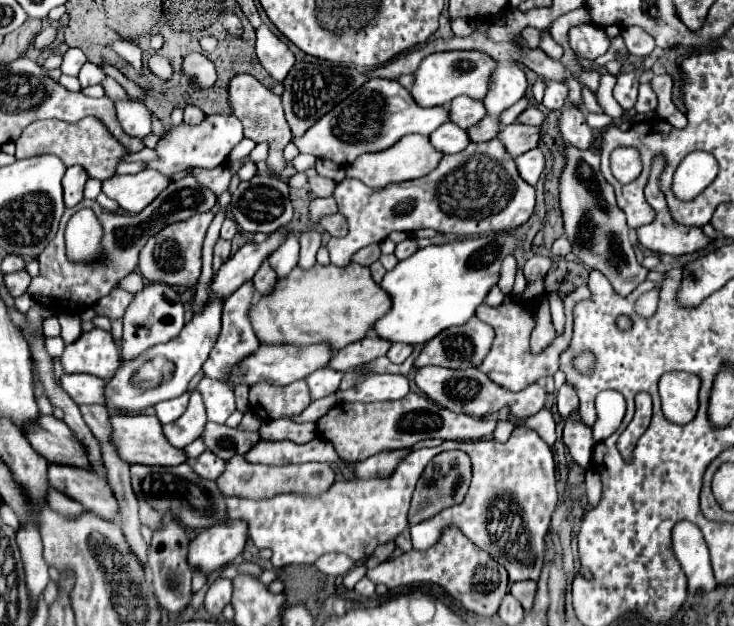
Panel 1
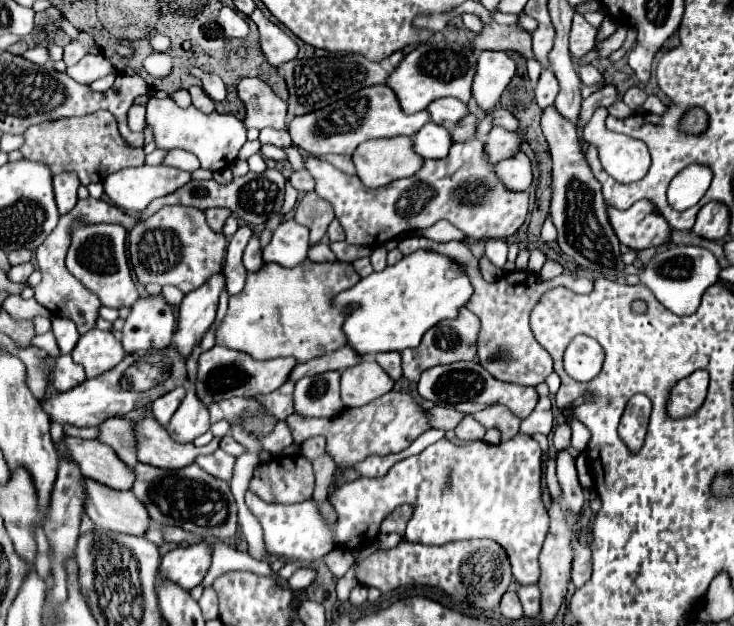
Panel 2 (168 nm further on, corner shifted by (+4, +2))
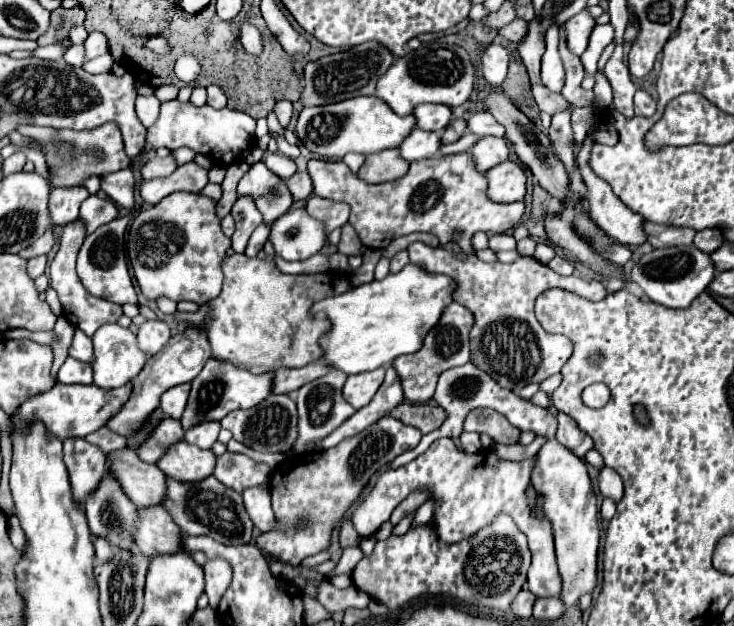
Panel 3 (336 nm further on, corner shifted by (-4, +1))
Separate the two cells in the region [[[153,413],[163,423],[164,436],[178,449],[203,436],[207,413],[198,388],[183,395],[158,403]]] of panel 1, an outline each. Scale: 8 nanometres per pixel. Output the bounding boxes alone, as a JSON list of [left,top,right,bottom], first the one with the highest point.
[[163,388,207,449],[153,392,190,423]]

